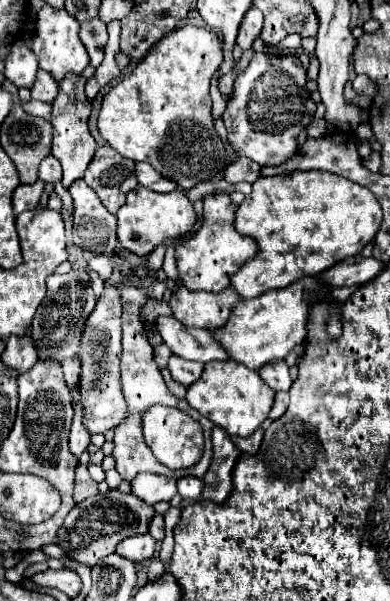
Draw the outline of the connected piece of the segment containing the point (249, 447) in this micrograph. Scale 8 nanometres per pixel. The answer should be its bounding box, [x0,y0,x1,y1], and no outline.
[232,429,264,455]

